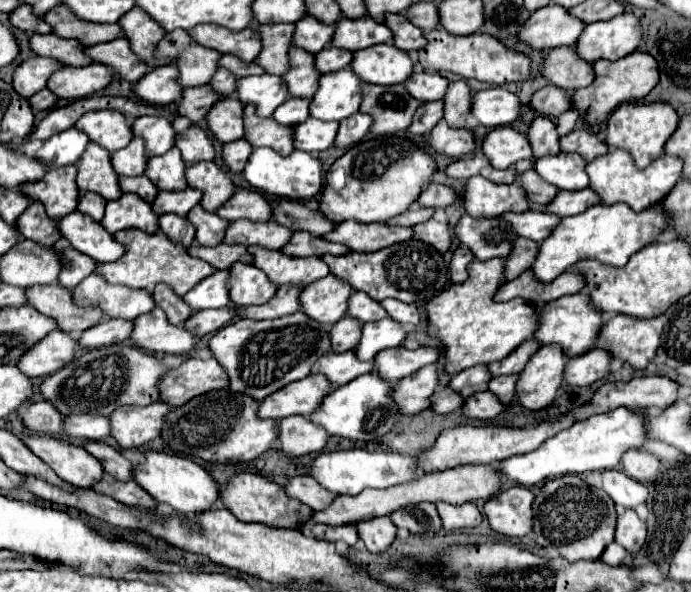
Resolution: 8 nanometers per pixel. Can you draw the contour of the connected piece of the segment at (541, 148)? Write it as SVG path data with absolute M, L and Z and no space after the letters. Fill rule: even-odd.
M537 117L529 131L527 131L527 137L531 141L531 147L535 151L535 157L543 157L543 155L557 155L561 153L561 147L559 147L559 135L557 135L557 129L553 125L553 121L549 117Z

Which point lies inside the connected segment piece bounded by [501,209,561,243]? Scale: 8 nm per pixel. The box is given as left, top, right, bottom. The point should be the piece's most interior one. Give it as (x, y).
(536, 225)

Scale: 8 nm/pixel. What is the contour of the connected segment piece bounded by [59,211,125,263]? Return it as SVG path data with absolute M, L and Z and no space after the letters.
M73 211L59 221L61 235L81 253L93 257L97 263L117 261L125 247L97 221L81 211Z

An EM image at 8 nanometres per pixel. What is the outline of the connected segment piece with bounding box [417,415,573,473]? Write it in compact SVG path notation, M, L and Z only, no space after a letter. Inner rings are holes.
M561 417L557 423L539 423L531 429L511 429L511 427L471 427L461 425L455 429L445 429L437 441L417 457L417 467L421 471L443 471L447 467L459 467L459 465L491 465L497 461L503 461L505 457L513 457L519 453L529 453L537 449L545 439L553 437L555 433L567 429L573 425L571 417Z

